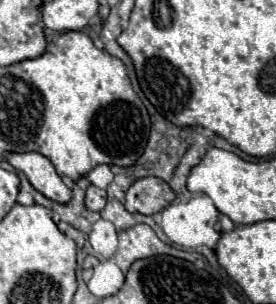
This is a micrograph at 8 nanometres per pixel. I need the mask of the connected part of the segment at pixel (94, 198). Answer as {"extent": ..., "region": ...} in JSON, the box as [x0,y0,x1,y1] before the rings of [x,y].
{"extent":[84,185,106,211],"region":[[[88,185],[84,205],[86,205],[88,211],[102,211],[104,205],[106,205],[106,191],[98,189],[96,185]]]}

